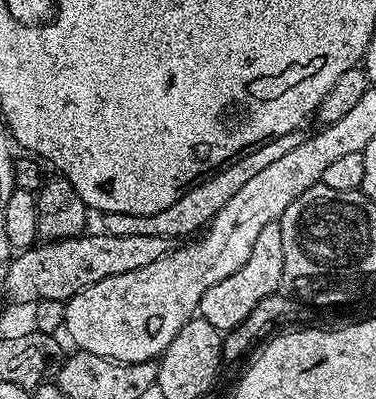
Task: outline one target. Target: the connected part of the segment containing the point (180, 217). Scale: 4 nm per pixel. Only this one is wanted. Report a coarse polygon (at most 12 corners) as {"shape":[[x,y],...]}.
{"shape":[[290,131],[152,215],[106,213],[109,235],[172,241],[202,232],[254,175],[301,145]]}

